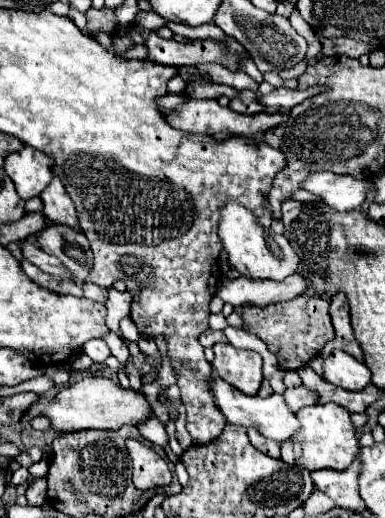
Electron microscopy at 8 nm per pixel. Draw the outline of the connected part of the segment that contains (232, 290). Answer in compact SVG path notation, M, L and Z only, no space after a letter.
M293 273L283 281L251 281L245 277L223 281L219 285L217 295L231 305L269 305L279 301L291 301L293 297L301 297L307 291L307 281L303 275Z

